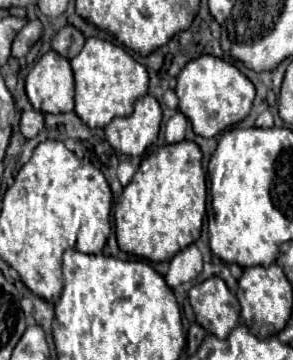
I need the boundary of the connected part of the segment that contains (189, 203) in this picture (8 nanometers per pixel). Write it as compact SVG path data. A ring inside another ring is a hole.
M183 140L179 144L167 144L159 148L157 152L143 158L133 180L125 186L121 198L115 204L115 234L119 248L131 256L145 258L149 262L171 260L179 250L199 240L205 216L205 202L207 202L207 186L205 186L205 172L201 168L199 146L195 142Z

